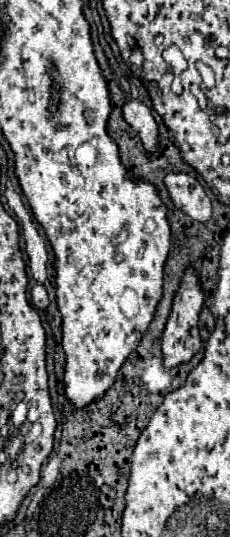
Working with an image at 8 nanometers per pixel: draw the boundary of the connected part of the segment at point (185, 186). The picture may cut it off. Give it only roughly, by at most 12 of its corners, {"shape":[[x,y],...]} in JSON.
{"shape":[[196,177],[164,178],[172,201],[192,219],[206,223],[212,203]]}

